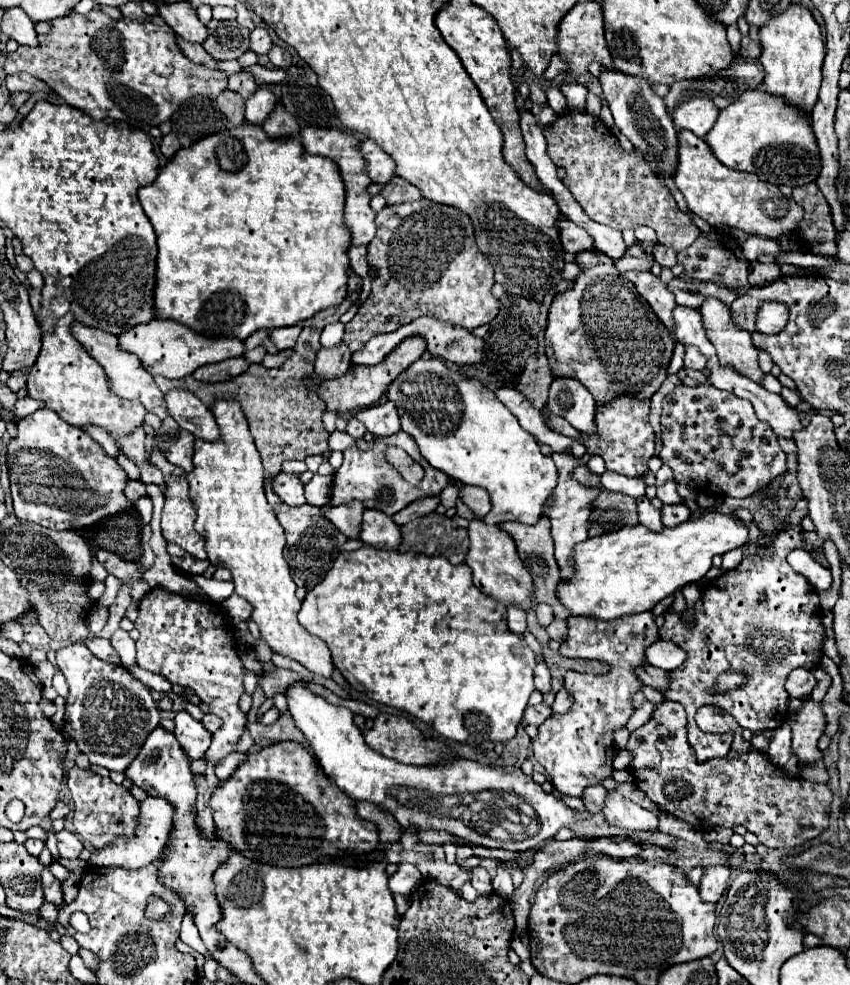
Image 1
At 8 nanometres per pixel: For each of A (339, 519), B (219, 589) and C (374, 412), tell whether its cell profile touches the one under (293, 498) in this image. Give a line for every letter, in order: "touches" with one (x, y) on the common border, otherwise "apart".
A: apart
B: apart
C: apart

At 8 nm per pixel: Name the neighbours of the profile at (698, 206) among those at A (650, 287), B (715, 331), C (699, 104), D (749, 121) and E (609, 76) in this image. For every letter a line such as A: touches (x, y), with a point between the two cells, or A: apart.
A: apart
B: apart
C: touches (692, 132)
D: touches (736, 169)
E: touches (678, 153)

